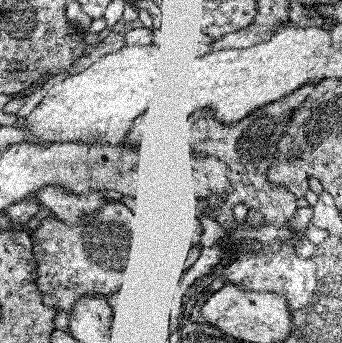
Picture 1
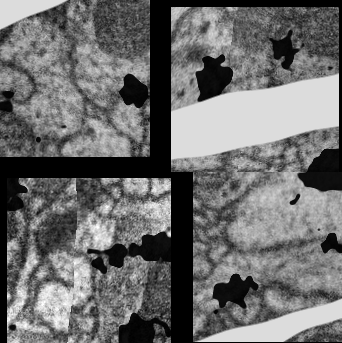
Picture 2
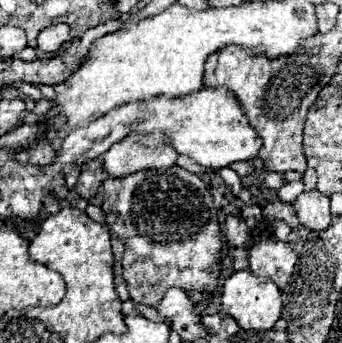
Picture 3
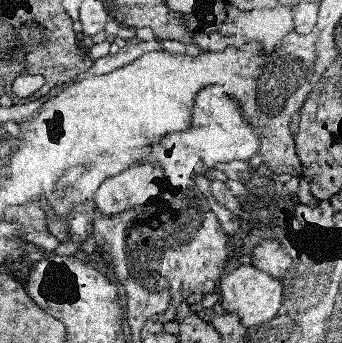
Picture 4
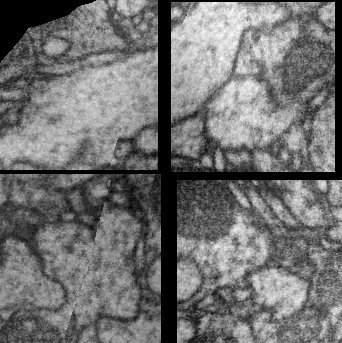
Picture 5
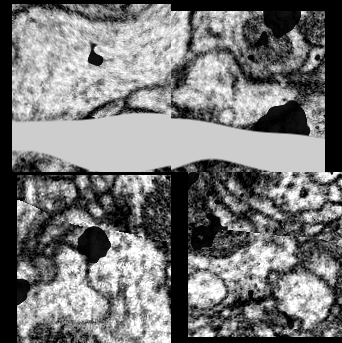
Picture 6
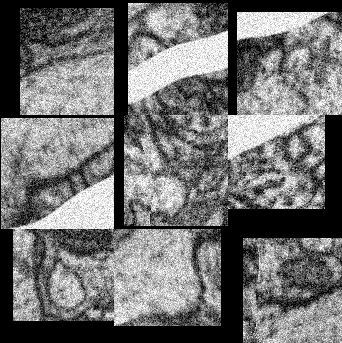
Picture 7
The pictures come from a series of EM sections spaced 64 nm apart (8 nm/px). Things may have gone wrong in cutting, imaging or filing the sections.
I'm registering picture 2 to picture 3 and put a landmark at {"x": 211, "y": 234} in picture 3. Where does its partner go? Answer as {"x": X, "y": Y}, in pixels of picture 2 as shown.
{"x": 20, "y": 243}

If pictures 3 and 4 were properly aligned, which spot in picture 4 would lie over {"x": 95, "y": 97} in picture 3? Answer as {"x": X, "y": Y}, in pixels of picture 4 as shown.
{"x": 71, "y": 140}

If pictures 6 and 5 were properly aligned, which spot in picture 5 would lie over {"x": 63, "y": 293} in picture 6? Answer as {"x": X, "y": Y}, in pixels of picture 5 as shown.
{"x": 18, "y": 281}

